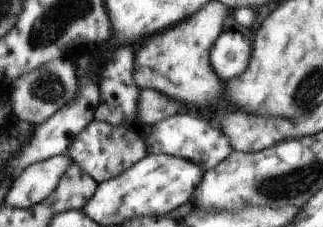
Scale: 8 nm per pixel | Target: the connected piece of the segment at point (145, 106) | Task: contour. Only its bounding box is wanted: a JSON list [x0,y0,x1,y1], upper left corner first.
[137,90,185,124]

